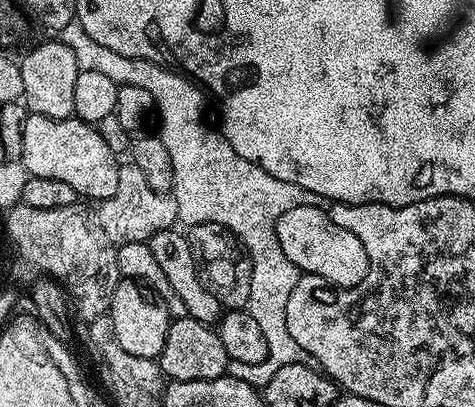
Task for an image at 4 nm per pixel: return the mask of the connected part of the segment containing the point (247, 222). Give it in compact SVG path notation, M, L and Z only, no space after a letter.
M76 20L59 31L59 40L67 44L67 48L71 48L71 52L75 54L78 71L99 72L110 80L115 80L118 86L147 88L147 92L151 92L156 117L161 117L159 137L163 140L173 165L171 193L177 201L178 219L182 223L185 221L186 227L203 223L224 226L249 255L249 263L253 265L253 279L247 309L259 323L263 340L267 340L269 360L254 366L229 362L227 373L260 387L271 377L276 367L305 362L307 356L303 348L299 348L299 344L291 340L285 327L287 300L291 300L291 292L295 292L295 284L301 279L302 272L283 254L279 237L276 236L276 224L279 216L286 214L291 208L312 203L315 195L283 180L275 180L275 176L263 172L263 168L243 160L243 156L239 156L239 152L231 148L220 129L212 130L205 123L206 99L183 75L146 58L119 56L119 52L103 48L103 44L91 40L91 36L83 32L80 22Z

